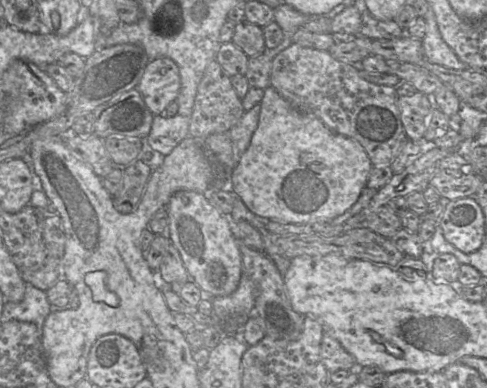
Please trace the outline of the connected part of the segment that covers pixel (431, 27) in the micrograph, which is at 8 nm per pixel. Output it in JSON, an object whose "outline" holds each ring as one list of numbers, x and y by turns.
{"outline":[[431,16,426,25,425,36,422,39,424,58,432,64,437,64,450,69,469,70,454,51,442,39,435,16]]}

